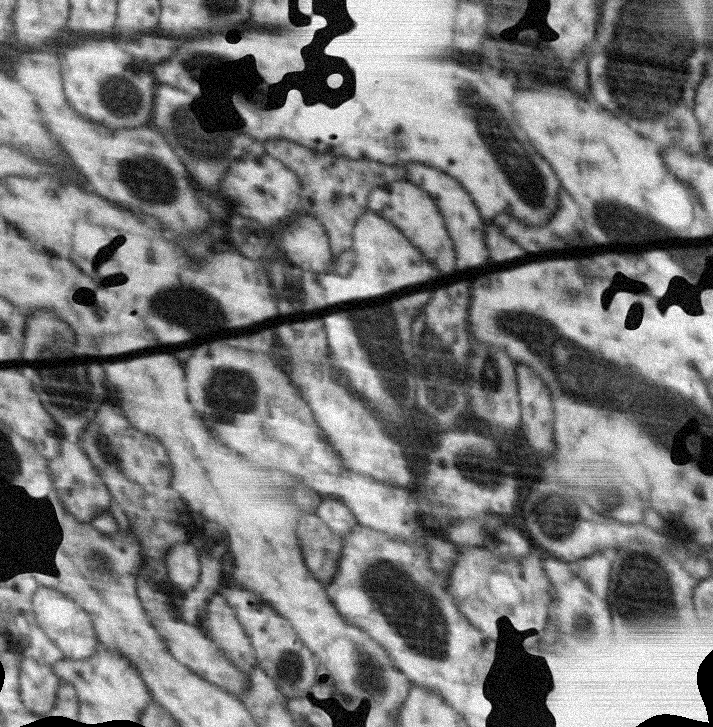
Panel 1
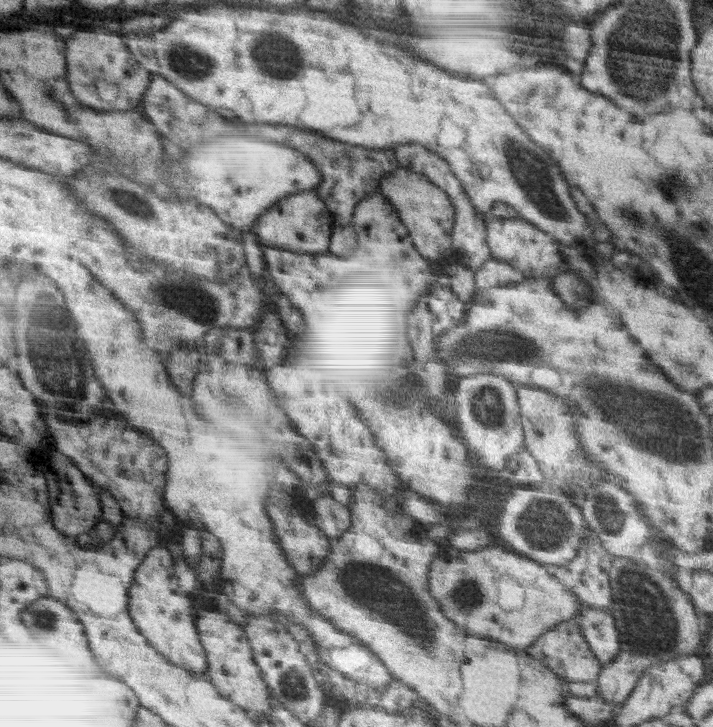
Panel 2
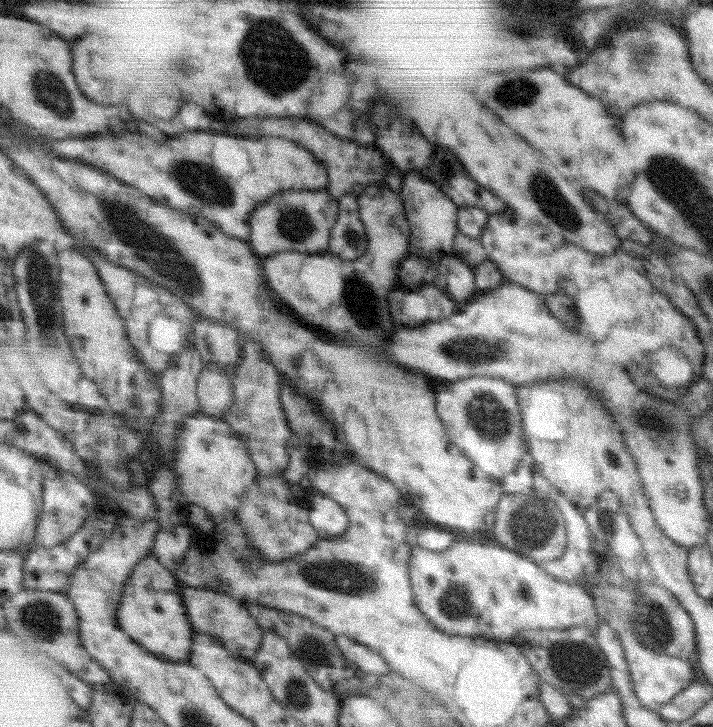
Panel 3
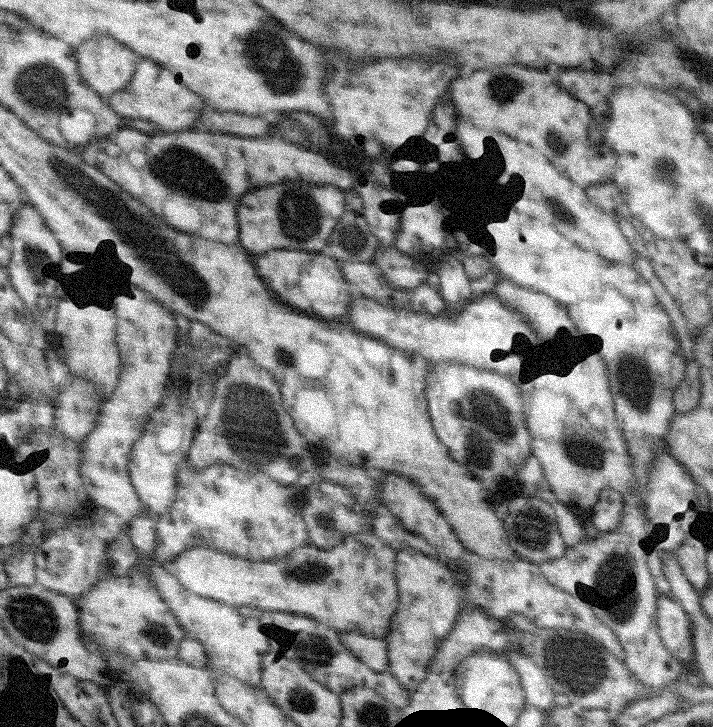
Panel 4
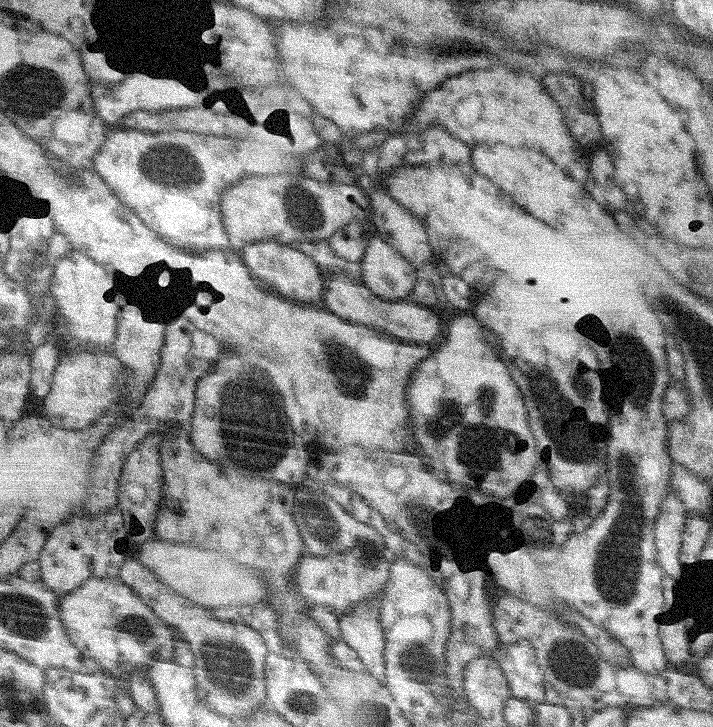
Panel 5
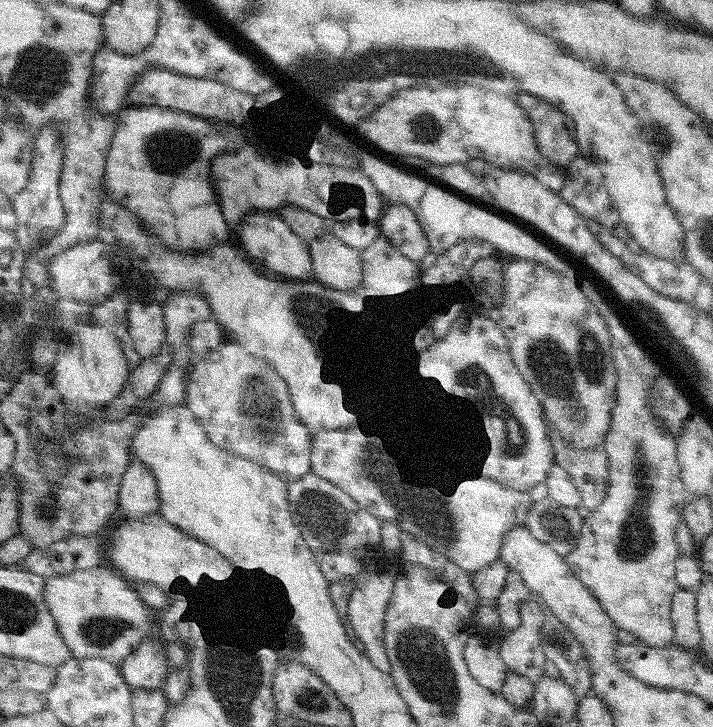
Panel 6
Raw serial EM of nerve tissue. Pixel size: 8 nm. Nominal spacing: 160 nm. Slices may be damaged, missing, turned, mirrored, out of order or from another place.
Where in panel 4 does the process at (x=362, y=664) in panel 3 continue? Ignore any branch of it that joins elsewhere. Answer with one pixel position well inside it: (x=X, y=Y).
(x=372, y=652)

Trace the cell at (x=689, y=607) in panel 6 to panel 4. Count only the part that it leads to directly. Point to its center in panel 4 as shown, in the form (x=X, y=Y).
(x=674, y=623)

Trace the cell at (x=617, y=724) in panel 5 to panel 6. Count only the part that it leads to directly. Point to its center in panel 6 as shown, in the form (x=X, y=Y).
(x=594, y=717)

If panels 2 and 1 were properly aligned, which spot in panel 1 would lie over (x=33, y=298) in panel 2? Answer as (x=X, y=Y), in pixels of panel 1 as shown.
(x=35, y=311)

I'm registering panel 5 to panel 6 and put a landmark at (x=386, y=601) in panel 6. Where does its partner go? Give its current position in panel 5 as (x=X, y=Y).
(x=381, y=608)

